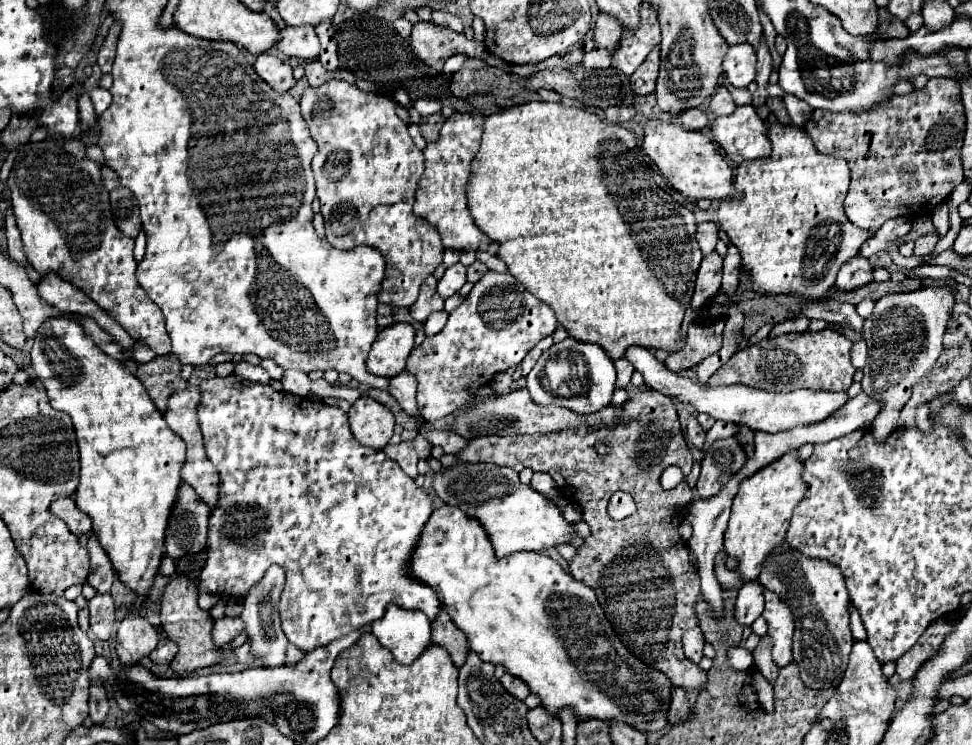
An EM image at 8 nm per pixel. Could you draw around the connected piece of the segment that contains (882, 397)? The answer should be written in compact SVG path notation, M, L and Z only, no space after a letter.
M929 287L921 291L885 295L875 303L873 315L865 319L863 339L869 347L867 365L863 369L863 391L881 401L881 413L871 425L871 435L881 443L897 429L897 417L901 407L909 401L911 389L921 377L933 369L941 355L941 343L949 315L953 311L953 295L941 287Z

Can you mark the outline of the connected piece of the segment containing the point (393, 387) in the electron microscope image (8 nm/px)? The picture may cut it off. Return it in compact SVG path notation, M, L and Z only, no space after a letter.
M407 371L389 379L389 393L399 401L401 409L409 415L419 415L417 413L417 401L415 401L415 393L417 393L415 381L417 379L413 375L409 375Z

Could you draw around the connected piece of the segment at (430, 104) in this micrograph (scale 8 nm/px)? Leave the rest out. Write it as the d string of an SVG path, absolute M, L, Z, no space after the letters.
M415 101L415 109L419 111L419 115L433 115L441 111L441 103L437 101Z

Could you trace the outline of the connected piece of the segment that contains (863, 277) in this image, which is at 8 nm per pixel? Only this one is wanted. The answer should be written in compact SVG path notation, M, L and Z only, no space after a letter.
M853 257L847 263L843 263L841 267L843 269L839 269L837 281L835 281L835 285L841 289L857 289L857 287L861 287L873 279L871 277L873 267L863 257Z

